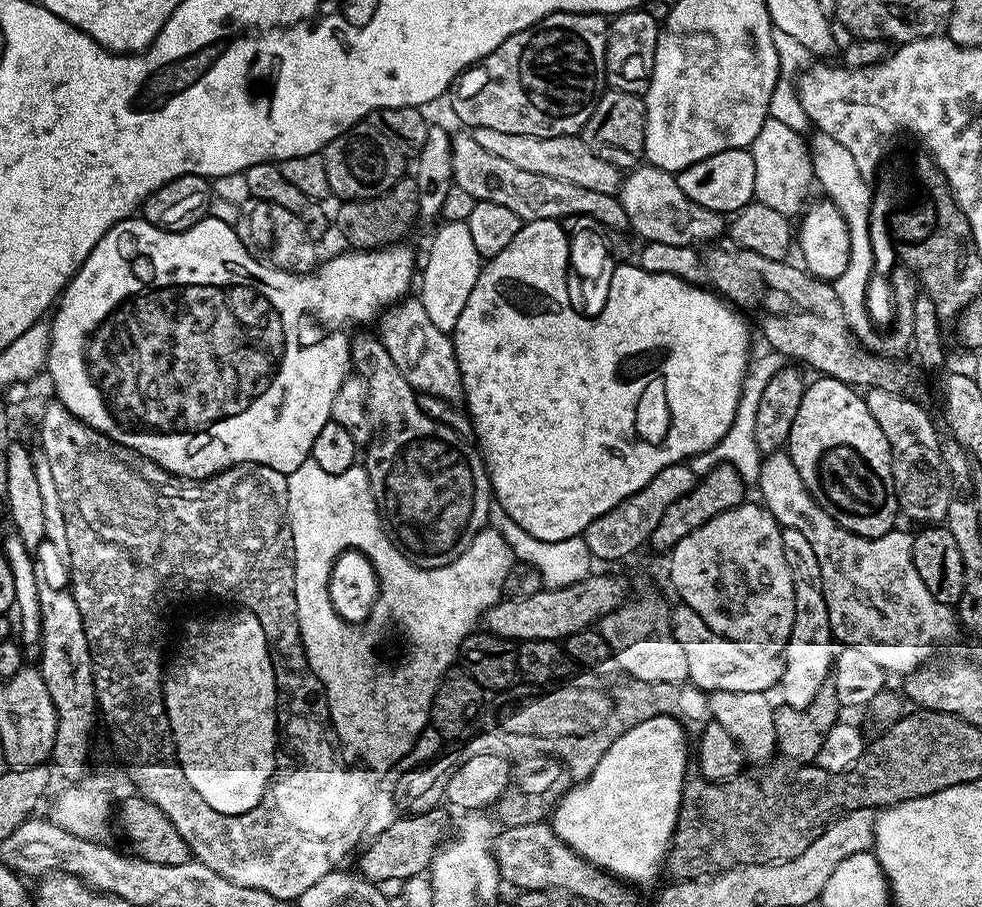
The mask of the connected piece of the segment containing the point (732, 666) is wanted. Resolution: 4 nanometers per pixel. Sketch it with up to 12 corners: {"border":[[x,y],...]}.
{"border":[[671,609],[688,680],[701,691],[771,693],[784,662]]}

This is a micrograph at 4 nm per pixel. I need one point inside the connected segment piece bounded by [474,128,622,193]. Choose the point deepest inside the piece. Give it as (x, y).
(567, 157)

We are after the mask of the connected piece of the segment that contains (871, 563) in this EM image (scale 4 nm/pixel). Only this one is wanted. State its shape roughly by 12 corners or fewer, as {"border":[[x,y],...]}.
{"border":[[787,451],[762,503],[814,548],[830,630],[907,674],[958,617],[914,570],[912,536],[842,527]]}

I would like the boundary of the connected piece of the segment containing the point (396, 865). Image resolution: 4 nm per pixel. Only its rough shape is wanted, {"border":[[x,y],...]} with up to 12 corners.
{"border":[[443,811],[401,815],[360,856],[383,885],[429,871]]}

